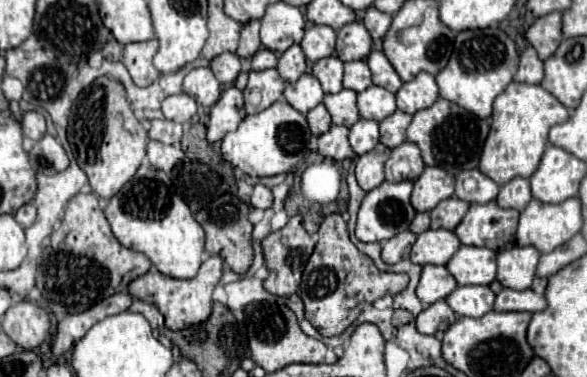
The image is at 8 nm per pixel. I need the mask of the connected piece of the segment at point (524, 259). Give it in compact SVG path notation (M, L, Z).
M513 246L497 254L497 280L511 290L527 290L533 282L539 250L533 246Z

